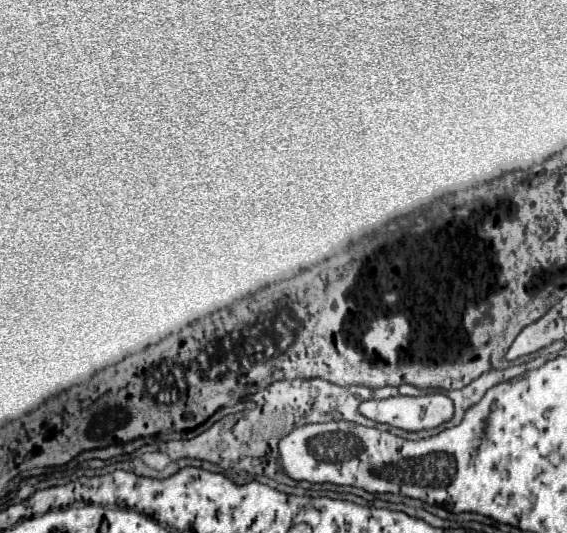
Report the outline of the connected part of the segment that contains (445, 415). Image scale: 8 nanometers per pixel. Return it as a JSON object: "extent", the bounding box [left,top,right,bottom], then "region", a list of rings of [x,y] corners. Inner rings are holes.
{"extent":[359,393,455,431],"region":[[[443,393],[421,395],[421,397],[389,397],[389,399],[371,399],[363,401],[359,411],[377,421],[387,423],[405,431],[435,429],[441,423],[449,421],[455,413],[451,399]]]}

